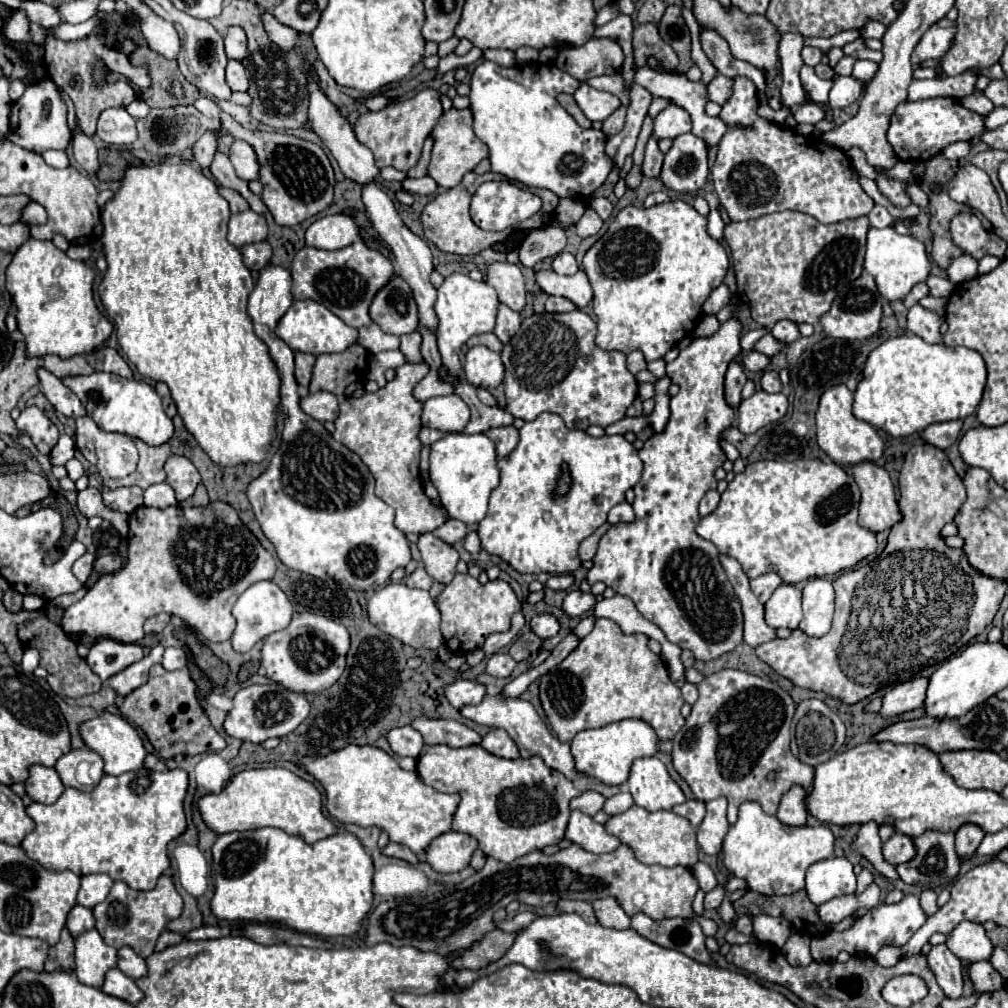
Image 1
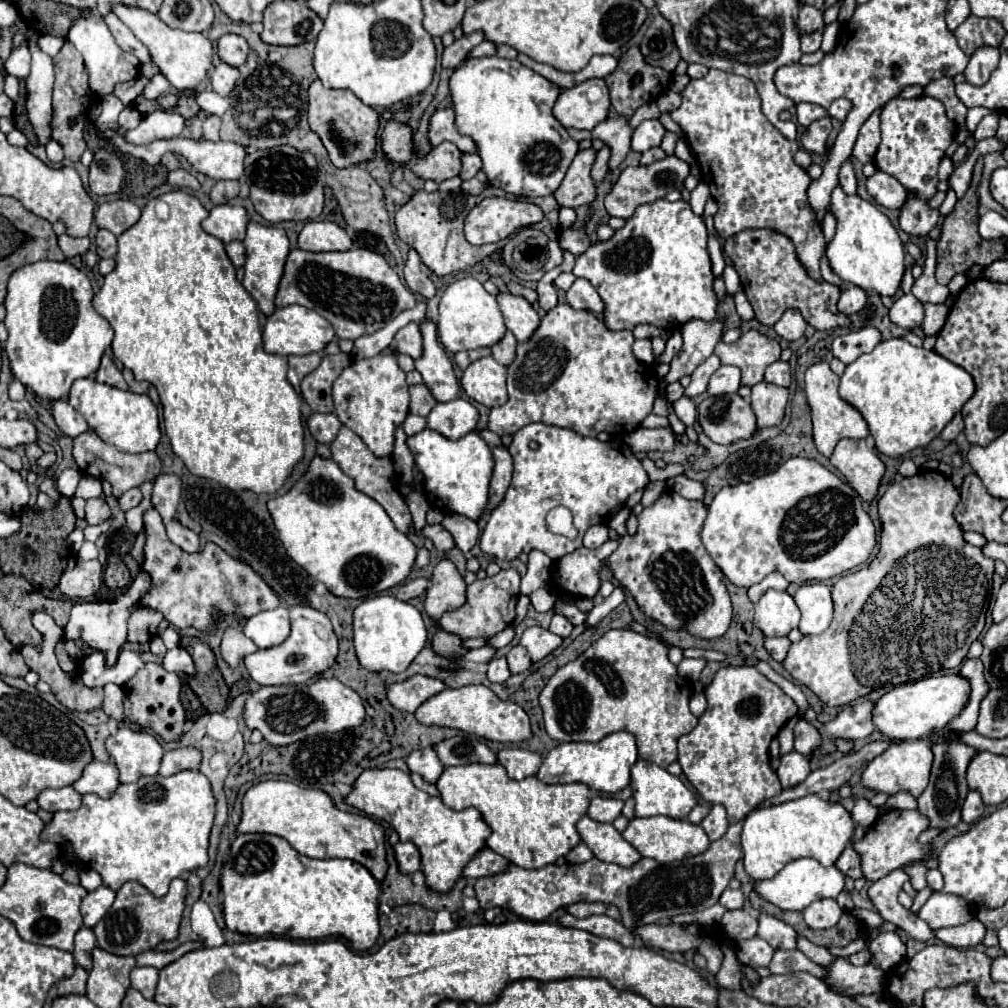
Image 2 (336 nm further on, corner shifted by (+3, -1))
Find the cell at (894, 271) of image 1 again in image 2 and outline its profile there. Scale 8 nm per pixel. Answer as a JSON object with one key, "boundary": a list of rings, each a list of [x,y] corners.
{"boundary":[[[840,185],[832,191],[832,213],[836,215],[838,227],[832,243],[826,247],[826,255],[834,273],[848,283],[862,287],[864,291],[876,291],[882,297],[892,297],[906,271],[906,251],[898,237],[896,227],[890,219],[878,211],[870,201],[854,195],[848,197]]]}

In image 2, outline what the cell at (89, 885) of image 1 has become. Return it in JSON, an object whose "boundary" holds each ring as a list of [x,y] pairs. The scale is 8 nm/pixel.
{"boundary":[[[100,885],[98,889],[90,891],[84,899],[82,899],[82,905],[80,905],[80,911],[82,911],[82,917],[84,917],[84,925],[86,927],[94,927],[108,911],[108,907],[114,903],[114,891],[106,885]]]}

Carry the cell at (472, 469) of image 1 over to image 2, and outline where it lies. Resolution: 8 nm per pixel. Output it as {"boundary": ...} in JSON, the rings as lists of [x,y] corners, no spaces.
{"boundary":[[[424,429],[414,437],[408,437],[408,447],[414,455],[416,467],[424,475],[424,495],[430,507],[444,513],[460,513],[472,521],[478,521],[488,507],[488,485],[494,471],[494,459],[484,439],[472,431],[462,439],[446,439],[438,431]]]}

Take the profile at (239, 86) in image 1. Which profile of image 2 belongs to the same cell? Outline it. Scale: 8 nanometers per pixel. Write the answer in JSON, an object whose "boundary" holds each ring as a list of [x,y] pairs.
{"boundary":[[[220,63],[212,73],[212,89],[226,97],[234,89],[236,79],[238,79],[238,69],[228,63]]]}

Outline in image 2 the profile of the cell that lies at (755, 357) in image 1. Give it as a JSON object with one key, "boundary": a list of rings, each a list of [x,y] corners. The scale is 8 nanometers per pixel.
{"boundary":[[[722,365],[708,383],[710,395],[722,395],[722,393],[736,393],[740,387],[740,369],[734,365]]]}

